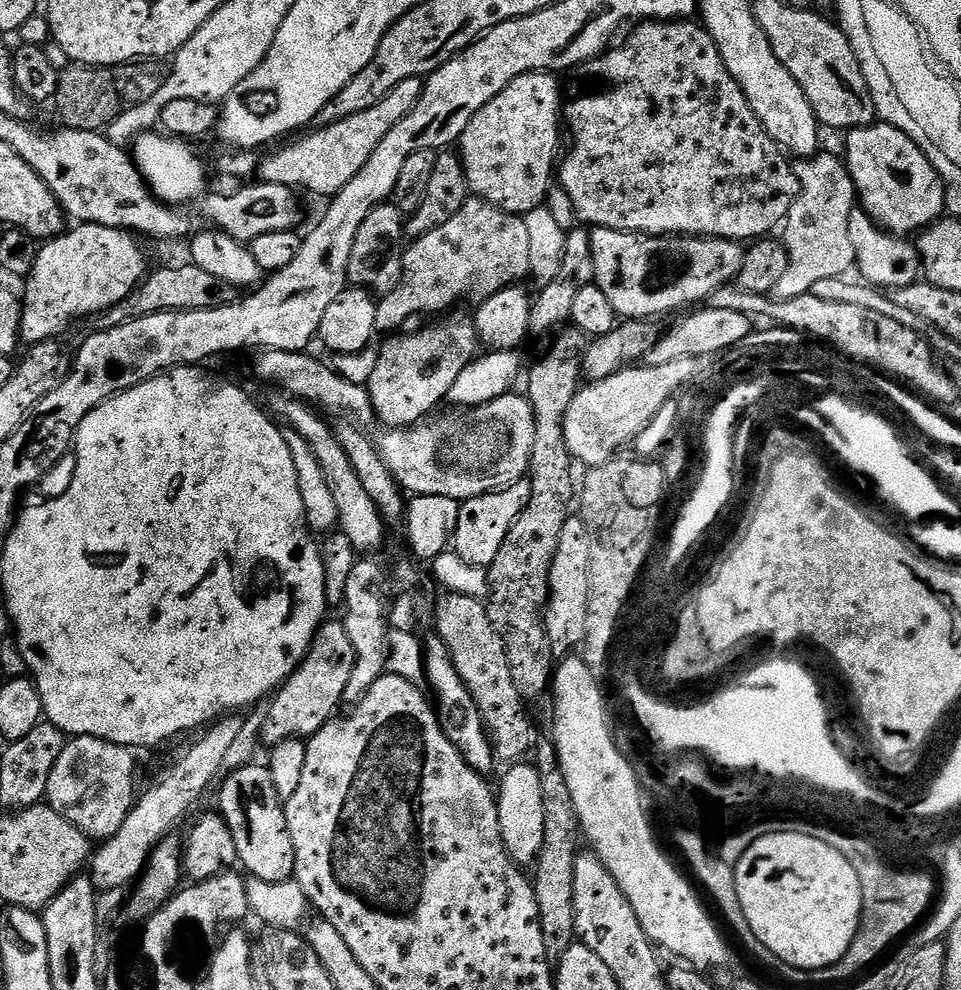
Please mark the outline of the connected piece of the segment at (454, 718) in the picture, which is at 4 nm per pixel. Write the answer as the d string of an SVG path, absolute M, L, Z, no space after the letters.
M435 634L429 636L429 640L423 641L426 653L424 671L427 683L432 683L432 688L436 691L434 704L438 709L440 726L450 738L452 745L462 753L464 761L475 772L488 774L492 767L497 767L498 761L492 753L492 741L489 740L488 732L484 728L484 720L480 717L480 711L474 702L474 698L468 693L467 686L462 682L462 678L450 658L447 646L443 644L439 636Z

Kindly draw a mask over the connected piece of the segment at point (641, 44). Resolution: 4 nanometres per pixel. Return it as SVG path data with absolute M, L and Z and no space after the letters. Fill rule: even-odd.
M653 20L640 22L631 29L632 33L615 46L609 47L601 56L578 64L571 69L568 85L563 85L562 92L566 99L562 104L562 120L572 131L572 149L568 157L563 157L558 168L558 184L574 202L577 217L585 225L609 228L619 232L642 232L645 236L710 236L713 240L734 240L737 242L755 242L781 227L788 218L788 211L800 192L800 183L795 167L790 163L785 149L770 138L762 122L754 114L746 94L734 82L722 54L709 34L708 29L699 23L688 20Z

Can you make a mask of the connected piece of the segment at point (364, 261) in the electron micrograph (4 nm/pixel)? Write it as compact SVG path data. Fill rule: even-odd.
M391 202L379 204L366 220L358 226L354 237L354 248L350 250L349 281L357 288L366 288L377 297L383 297L396 286L403 274L402 249L406 244L406 220Z

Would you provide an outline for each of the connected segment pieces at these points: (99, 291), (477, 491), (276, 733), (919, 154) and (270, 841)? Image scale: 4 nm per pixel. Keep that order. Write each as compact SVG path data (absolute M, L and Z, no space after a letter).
M78 224L75 225L74 230L65 231L57 237L53 237L51 240L47 241L38 251L35 258L35 264L32 267L31 273L26 277L26 283L28 284L22 291L22 307L20 310L20 339L25 345L31 346L33 344L41 344L47 340L54 340L63 337L63 332L71 326L75 320L84 320L89 316L89 318L95 318L100 315L100 313L110 310L116 304L121 304L123 300L129 299L132 293L136 290L136 285L140 283L147 271L148 266L146 266L146 260L144 254L136 242L137 237L128 232L127 229L114 228L114 227L104 227L101 224Z
M516 395L499 396L494 398L494 402L486 402L477 408L448 410L452 412L440 410L408 428L384 430L380 437L375 437L374 443L382 462L386 462L386 470L390 470L401 489L413 497L442 495L459 502L509 488L525 479L530 466L530 454L534 448L536 423L530 402L523 395Z
M325 622L312 640L308 657L294 670L294 674L276 689L267 701L264 721L260 724L260 740L265 746L280 744L284 740L311 738L333 719L336 706L341 705L344 690L351 674L356 654L350 635L343 623Z
M883 122L870 124L867 128L851 129L847 136L846 163L848 173L852 175L856 187L858 204L877 226L886 232L891 232L894 236L908 238L927 228L928 225L936 223L945 215L944 183L923 153L921 145L913 137L902 134L902 130Z
M252 764L249 768L229 771L220 788L219 815L223 816L236 847L235 859L249 877L262 882L282 882L293 875L292 843L286 826L286 814L280 796L274 790L267 767Z

